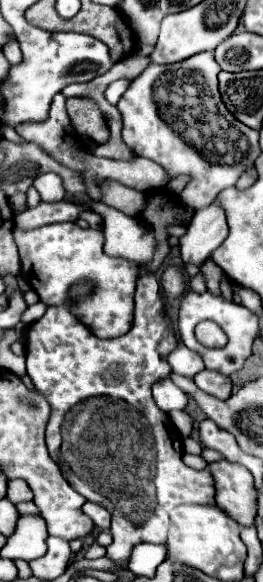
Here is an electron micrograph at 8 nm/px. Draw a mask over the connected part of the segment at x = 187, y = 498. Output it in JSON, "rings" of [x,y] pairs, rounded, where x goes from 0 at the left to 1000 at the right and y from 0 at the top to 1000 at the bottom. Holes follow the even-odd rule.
{"rings":[[[586,471],[525,478],[517,536],[502,567],[441,584],[380,584],[289,550],[251,526],[190,526],[175,540],[99,564],[99,619],[106,646],[137,670],[190,691],[198,715],[183,725],[183,773],[198,790],[228,801],[266,835],[327,859],[395,866],[426,883],[433,931],[411,938],[403,959],[449,973],[494,962],[502,942],[532,931],[624,935],[639,918],[639,880],[684,866],[798,866],[814,863],[814,832],[798,832],[791,808],[738,808],[692,794],[692,753],[578,687],[570,663],[593,653],[646,646],[654,632],[635,613],[673,595],[673,574],[627,540],[608,488]],[[297,694],[297,711],[259,711]],[[342,797],[388,801],[388,838],[365,838],[342,814]]]}

